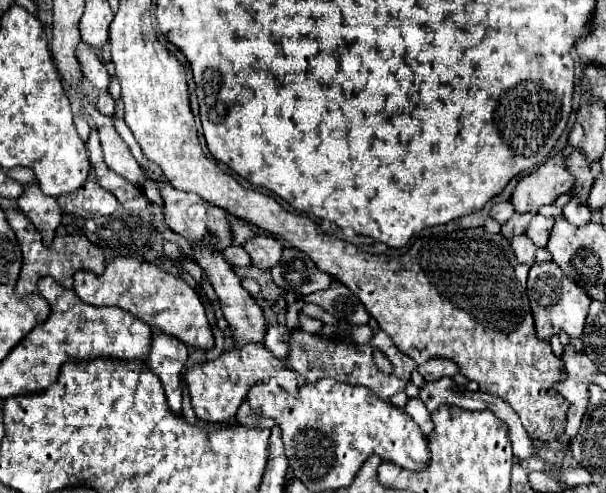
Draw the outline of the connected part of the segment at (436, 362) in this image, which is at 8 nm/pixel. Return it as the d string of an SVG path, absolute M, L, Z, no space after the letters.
M432 358L430 362L418 366L418 372L420 372L424 378L428 378L428 380L438 380L438 378L442 378L442 376L454 376L454 374L458 374L460 370L458 370L456 362L452 362L452 360Z

